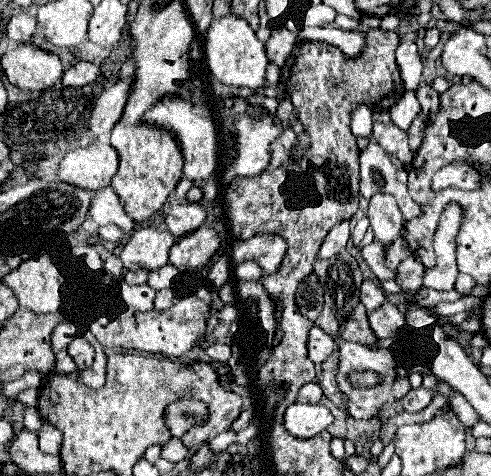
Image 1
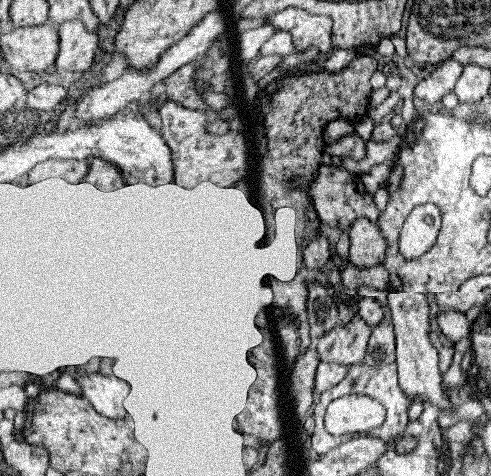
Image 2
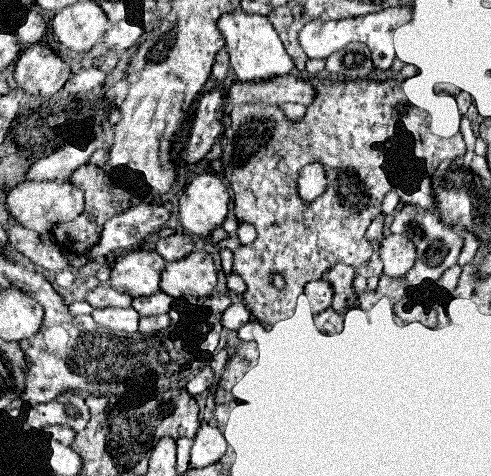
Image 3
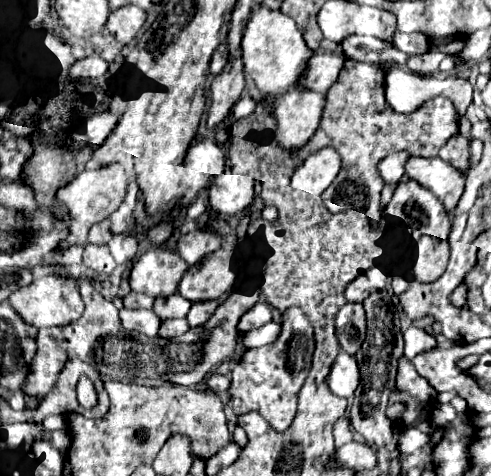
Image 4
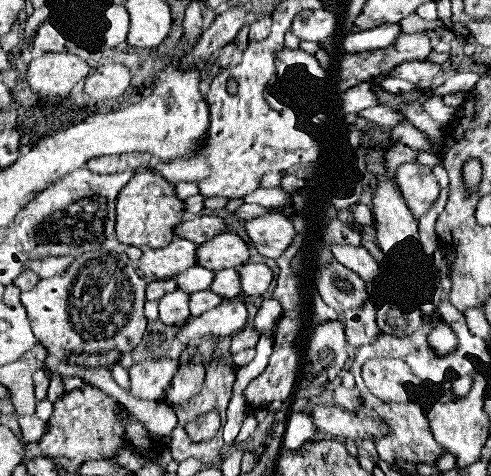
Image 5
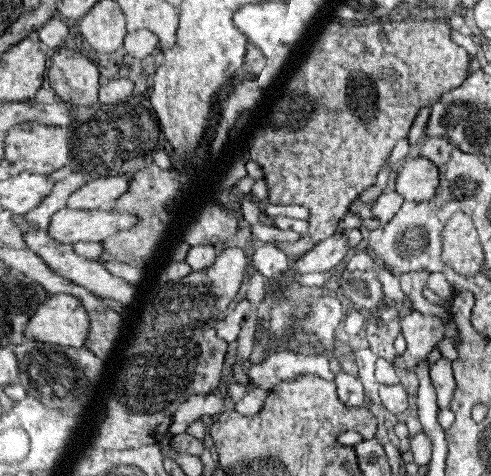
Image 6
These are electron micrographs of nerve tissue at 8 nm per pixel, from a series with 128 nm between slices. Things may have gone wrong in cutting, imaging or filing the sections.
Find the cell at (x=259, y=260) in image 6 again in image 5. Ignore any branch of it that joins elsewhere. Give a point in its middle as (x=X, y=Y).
(x=256, y=276)

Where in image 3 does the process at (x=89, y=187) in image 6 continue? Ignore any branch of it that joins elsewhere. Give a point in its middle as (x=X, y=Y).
(x=61, y=164)

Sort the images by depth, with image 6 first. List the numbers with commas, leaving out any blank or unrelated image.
6, 3, 4, 1, 2, 5

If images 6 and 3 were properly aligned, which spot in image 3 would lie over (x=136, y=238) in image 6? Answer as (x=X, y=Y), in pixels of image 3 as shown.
(x=65, y=223)

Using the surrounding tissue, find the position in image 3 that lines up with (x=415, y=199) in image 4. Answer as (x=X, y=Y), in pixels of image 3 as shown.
(x=413, y=216)

